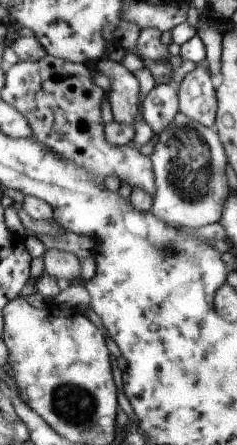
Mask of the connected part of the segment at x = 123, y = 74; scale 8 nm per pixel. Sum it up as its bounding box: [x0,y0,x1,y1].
[90,59,140,124]

